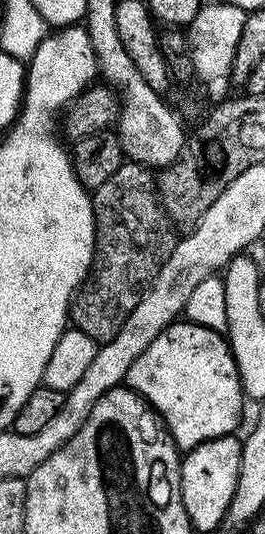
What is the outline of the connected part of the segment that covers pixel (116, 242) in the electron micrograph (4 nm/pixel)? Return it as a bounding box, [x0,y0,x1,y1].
[69,162,176,342]

